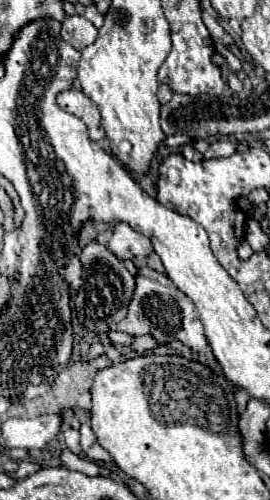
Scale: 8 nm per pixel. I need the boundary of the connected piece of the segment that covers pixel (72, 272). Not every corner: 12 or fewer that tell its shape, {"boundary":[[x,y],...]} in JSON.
{"boundary":[[70,255],[70,265],[62,269],[74,295],[82,285],[82,263]]}

